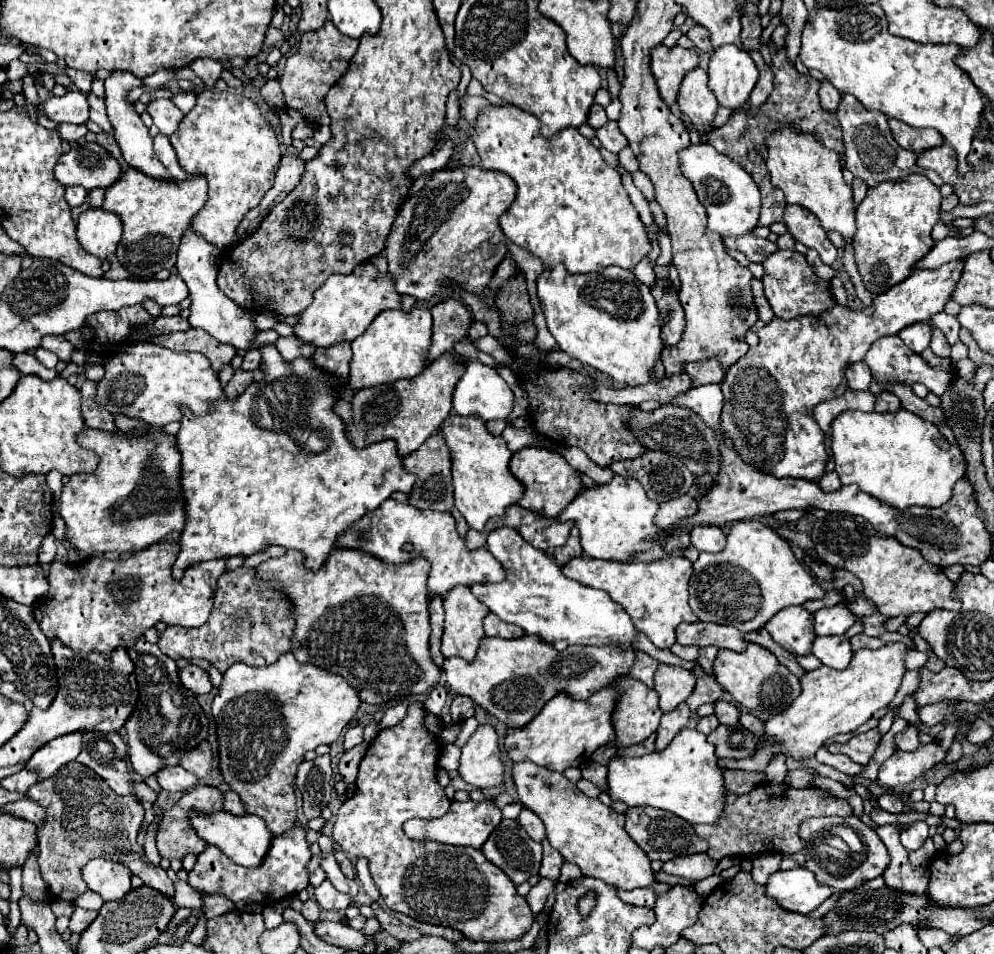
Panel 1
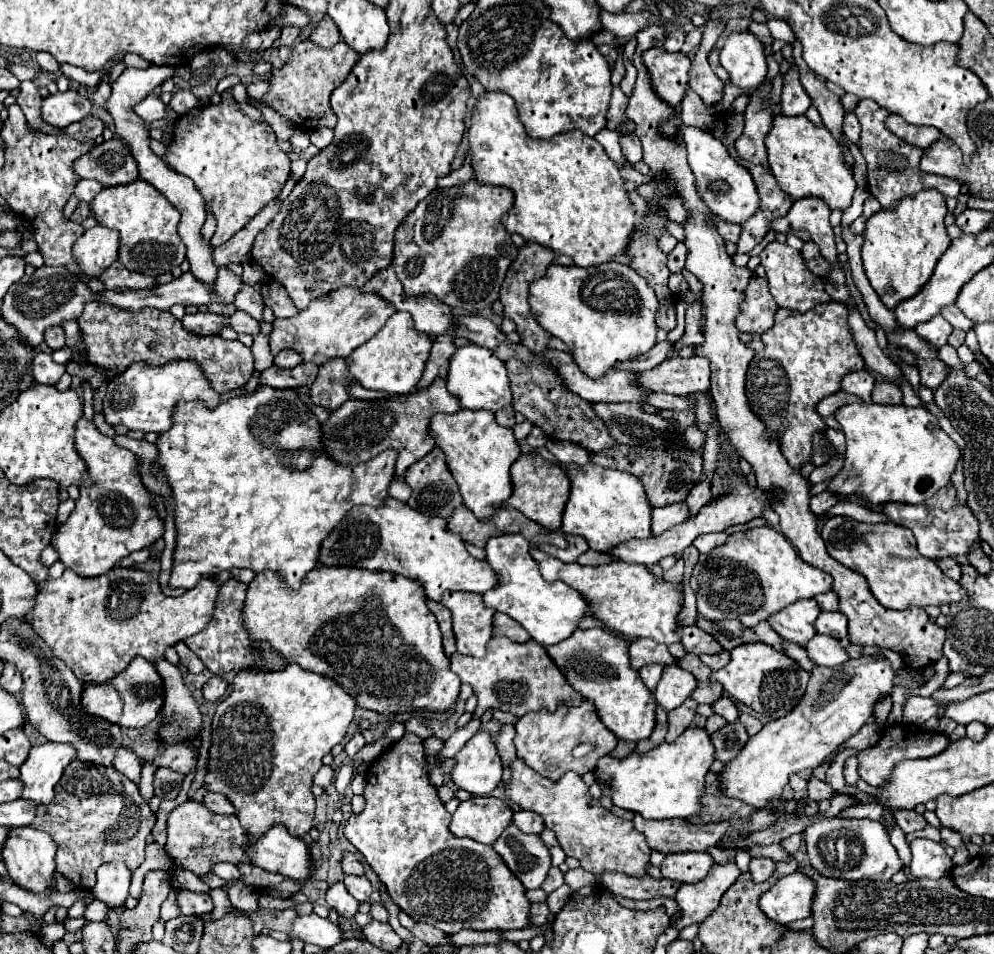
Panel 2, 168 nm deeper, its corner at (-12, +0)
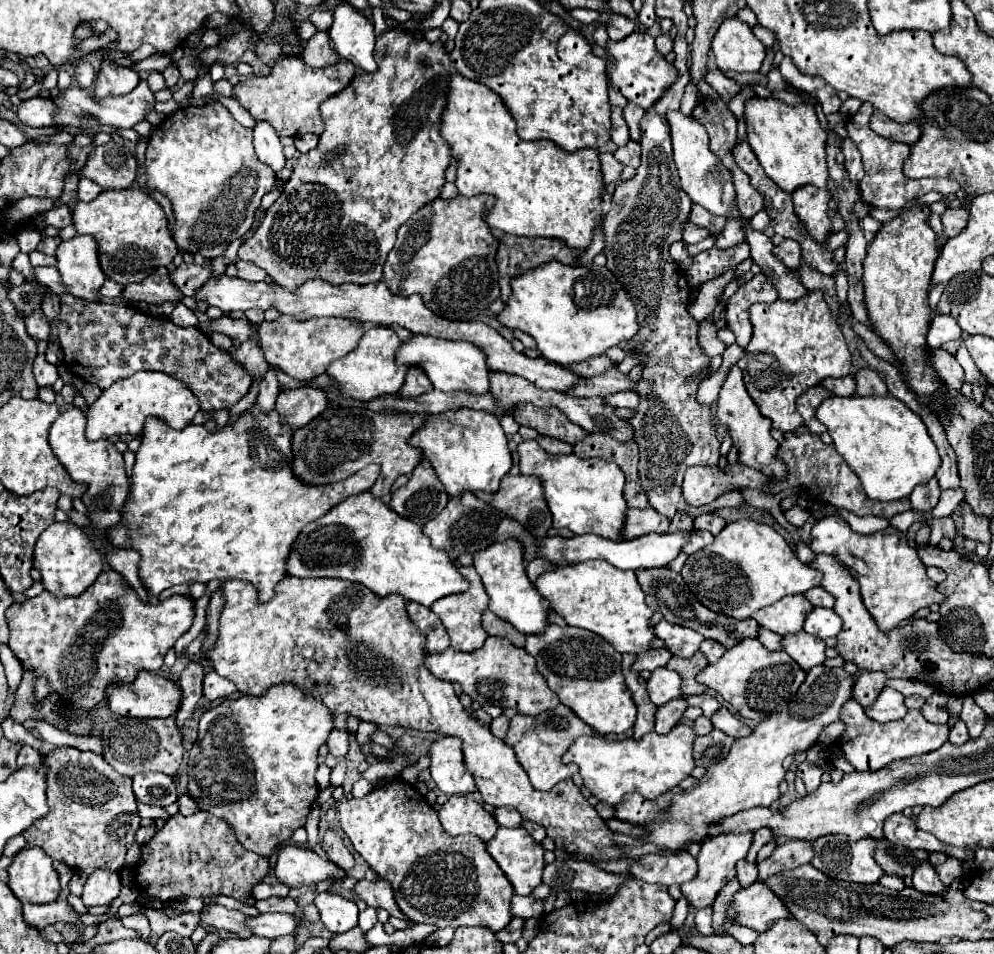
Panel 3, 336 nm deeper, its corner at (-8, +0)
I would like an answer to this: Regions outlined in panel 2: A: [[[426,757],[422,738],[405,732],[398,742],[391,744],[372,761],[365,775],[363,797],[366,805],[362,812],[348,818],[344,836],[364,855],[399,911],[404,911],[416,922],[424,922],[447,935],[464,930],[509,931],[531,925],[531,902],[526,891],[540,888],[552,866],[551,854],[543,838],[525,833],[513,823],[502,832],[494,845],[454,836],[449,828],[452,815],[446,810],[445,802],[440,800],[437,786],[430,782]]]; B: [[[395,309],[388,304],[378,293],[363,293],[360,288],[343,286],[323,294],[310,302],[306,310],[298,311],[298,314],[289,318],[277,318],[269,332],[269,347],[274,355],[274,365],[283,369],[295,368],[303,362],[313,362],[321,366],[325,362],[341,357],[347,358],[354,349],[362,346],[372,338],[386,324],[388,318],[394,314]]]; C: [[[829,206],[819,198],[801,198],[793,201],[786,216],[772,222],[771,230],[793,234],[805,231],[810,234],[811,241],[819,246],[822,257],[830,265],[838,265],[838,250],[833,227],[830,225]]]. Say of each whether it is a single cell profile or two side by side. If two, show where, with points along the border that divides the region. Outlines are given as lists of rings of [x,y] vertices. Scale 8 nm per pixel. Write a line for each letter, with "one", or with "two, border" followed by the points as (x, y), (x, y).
A: two, border (492, 845), (491, 847), (526, 889)
B: two, border (274, 356), (284, 348), (291, 348), (303, 361)
C: one

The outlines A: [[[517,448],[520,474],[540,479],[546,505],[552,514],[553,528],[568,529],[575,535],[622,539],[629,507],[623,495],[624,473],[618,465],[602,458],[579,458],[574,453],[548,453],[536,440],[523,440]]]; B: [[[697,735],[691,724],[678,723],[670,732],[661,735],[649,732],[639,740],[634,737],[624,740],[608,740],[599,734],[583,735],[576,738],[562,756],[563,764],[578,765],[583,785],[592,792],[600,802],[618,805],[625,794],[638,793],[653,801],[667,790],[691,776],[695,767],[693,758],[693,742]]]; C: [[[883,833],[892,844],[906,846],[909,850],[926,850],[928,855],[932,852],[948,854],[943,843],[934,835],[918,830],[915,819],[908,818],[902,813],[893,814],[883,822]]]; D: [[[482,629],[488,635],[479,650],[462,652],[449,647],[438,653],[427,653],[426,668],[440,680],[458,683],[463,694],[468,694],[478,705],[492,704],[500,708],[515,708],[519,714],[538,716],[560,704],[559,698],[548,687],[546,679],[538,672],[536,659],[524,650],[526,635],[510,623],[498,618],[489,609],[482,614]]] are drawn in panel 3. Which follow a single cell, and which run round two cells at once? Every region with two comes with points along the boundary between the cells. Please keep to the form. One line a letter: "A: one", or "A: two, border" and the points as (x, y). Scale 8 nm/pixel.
A: one
B: one
C: one
D: two, border (488, 635), (504, 637), (514, 645), (523, 648)

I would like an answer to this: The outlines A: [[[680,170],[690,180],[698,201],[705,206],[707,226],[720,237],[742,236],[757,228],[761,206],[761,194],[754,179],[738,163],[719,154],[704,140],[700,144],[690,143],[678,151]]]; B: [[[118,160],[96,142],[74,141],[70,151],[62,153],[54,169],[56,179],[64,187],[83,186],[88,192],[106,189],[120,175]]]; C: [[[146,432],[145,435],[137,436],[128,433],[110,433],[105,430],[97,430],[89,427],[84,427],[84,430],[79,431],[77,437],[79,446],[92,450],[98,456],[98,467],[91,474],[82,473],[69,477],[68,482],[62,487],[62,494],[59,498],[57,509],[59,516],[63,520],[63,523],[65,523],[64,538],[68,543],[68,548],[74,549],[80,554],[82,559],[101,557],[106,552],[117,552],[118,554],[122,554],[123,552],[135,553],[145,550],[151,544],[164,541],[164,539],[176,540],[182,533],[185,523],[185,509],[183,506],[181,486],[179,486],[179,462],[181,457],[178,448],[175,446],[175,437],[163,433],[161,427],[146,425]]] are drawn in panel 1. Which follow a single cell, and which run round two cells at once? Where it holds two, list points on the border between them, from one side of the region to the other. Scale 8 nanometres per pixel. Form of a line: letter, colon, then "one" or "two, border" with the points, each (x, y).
A: one
B: one
C: one

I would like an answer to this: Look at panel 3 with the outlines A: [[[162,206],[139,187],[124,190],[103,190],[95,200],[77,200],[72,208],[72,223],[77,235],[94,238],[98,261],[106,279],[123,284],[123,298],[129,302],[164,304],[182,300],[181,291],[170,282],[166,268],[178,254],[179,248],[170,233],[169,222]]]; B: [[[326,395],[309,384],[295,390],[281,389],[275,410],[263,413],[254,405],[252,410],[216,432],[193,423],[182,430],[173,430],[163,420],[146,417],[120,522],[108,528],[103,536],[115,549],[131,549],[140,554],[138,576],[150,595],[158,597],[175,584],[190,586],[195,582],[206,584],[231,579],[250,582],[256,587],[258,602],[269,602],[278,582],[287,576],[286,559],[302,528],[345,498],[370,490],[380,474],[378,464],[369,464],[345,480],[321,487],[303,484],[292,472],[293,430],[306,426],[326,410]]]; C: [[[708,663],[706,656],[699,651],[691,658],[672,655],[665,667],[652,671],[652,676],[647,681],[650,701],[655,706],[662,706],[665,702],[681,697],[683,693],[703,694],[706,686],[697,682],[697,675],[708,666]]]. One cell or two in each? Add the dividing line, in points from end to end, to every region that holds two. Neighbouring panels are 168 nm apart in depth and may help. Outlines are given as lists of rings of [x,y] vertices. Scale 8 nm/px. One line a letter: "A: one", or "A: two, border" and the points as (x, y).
A: two, border (165, 267), (159, 266), (140, 281), (130, 282), (125, 287)
B: two, border (275, 410), (279, 421), (293, 429)
C: two, border (665, 667), (673, 670), (681, 677), (680, 689), (683, 692)

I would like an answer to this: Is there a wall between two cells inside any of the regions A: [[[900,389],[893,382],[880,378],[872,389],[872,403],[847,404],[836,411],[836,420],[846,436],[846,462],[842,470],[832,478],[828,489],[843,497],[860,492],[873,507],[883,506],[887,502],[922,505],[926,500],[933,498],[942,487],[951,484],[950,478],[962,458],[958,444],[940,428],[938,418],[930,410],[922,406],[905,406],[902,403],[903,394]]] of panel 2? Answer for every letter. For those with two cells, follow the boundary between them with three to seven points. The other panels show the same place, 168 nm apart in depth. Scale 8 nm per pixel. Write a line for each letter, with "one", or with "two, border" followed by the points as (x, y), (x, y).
A: two, border (872, 403), (887, 404), (902, 404)

